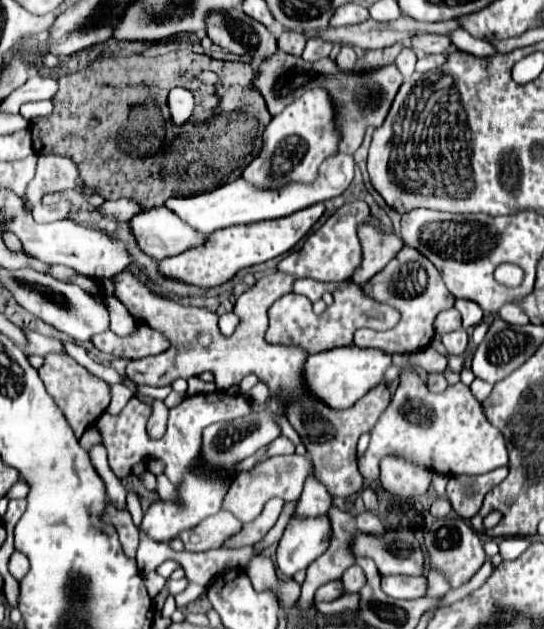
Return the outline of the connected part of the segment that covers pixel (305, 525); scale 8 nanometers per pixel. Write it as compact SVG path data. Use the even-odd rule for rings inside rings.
M328 515L292 517L278 543L278 569L288 577L292 577L300 569L306 569L316 557L320 557L328 549L330 537L332 525Z

